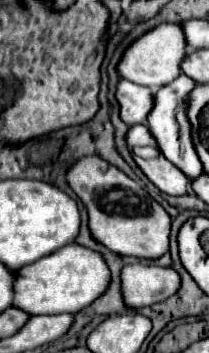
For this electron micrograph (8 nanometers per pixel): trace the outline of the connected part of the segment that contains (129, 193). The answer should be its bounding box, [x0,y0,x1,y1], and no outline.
[67,156,171,258]

